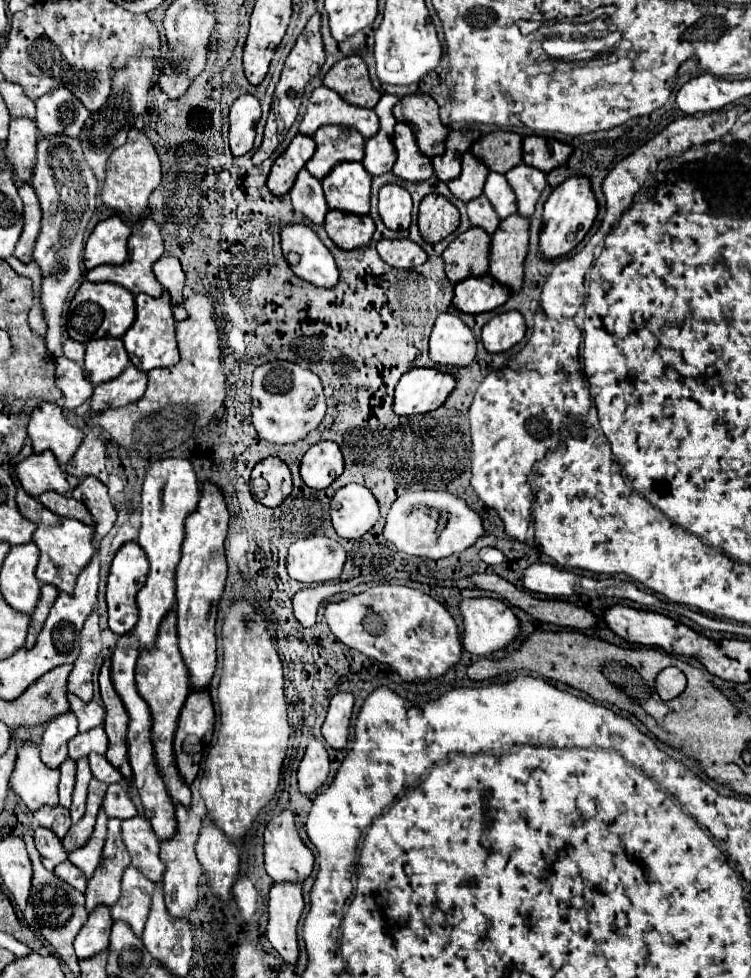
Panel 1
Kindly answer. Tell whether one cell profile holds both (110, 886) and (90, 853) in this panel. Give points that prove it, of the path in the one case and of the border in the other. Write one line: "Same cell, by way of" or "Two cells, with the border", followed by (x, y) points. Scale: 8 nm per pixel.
Two cells, with the border (87, 880), (90, 880), (92, 878), (93, 872), (96, 871), (98, 865), (100, 864), (102, 851), (107, 837), (107, 824), (109, 818)

